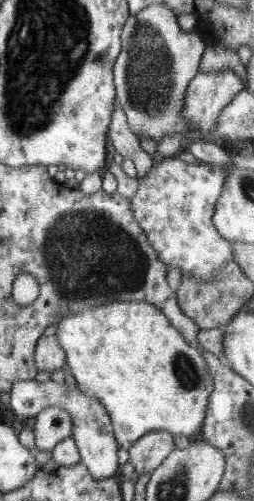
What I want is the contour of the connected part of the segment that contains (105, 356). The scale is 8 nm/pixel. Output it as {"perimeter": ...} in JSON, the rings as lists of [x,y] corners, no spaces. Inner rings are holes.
{"perimeter":[[[122,301],[78,311],[70,309],[60,317],[54,337],[58,337],[58,343],[66,353],[66,369],[72,373],[76,387],[106,407],[118,449],[128,451],[142,435],[152,431],[168,431],[170,435],[184,435],[188,439],[200,437],[208,397],[214,389],[214,377],[208,371],[204,355],[190,347],[182,333],[170,325],[160,307],[152,303]]]}

